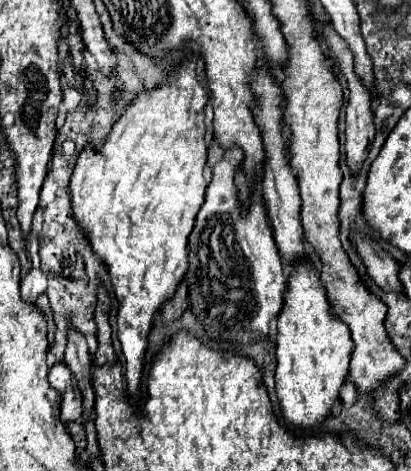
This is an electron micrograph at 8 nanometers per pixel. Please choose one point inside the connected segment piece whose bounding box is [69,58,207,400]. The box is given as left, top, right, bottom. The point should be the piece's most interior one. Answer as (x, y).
(135, 200)

